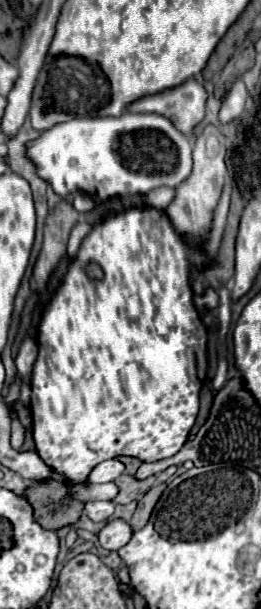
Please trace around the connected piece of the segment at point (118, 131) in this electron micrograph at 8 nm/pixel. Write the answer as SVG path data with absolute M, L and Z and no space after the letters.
M127 114L105 118L73 118L43 130L39 138L25 144L25 156L35 166L37 176L43 178L55 194L67 196L77 190L97 194L101 200L127 194L147 194L159 186L179 186L191 174L191 144L185 134L175 130L167 118L159 114Z

